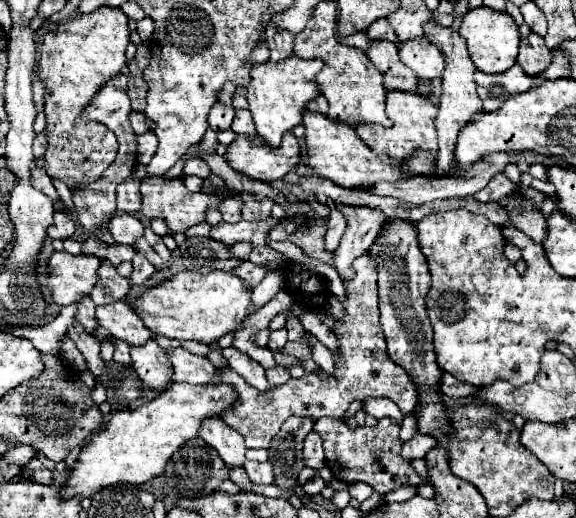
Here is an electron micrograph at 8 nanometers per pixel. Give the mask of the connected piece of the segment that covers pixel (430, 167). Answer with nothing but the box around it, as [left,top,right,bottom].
[302,112,434,188]

